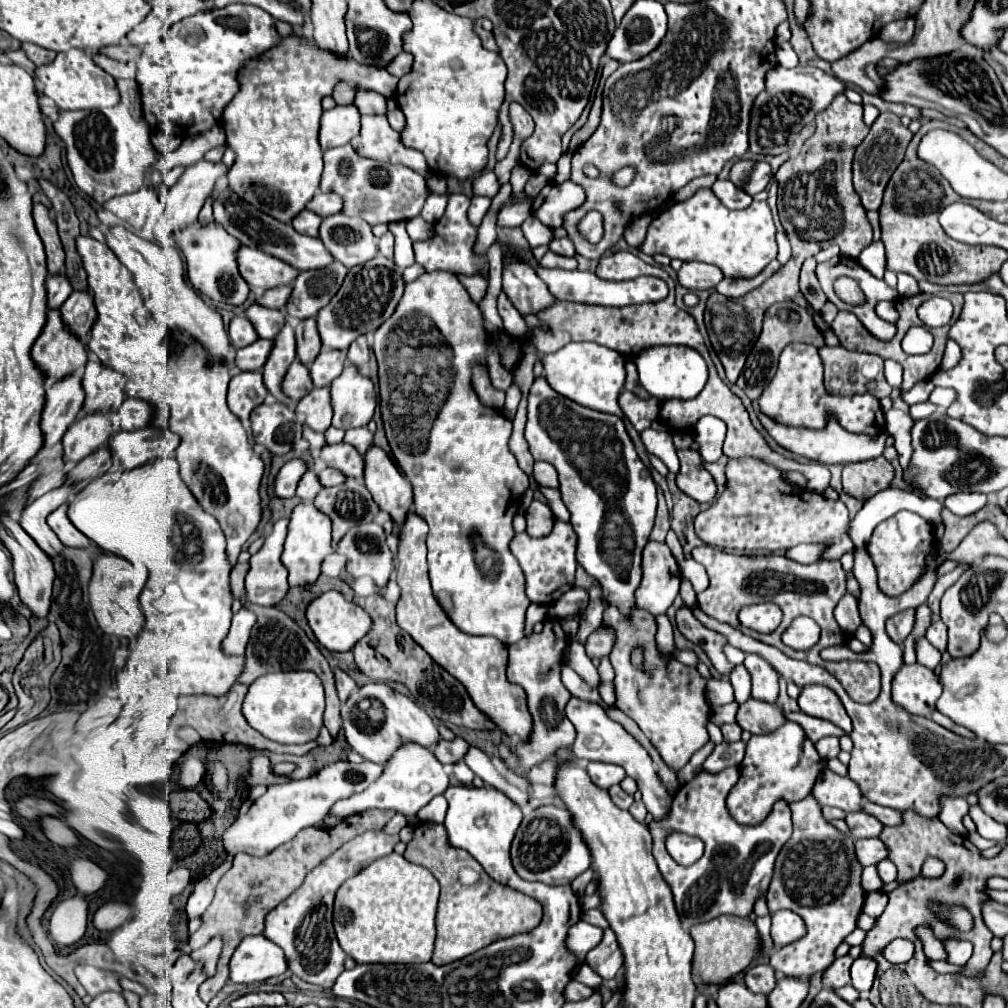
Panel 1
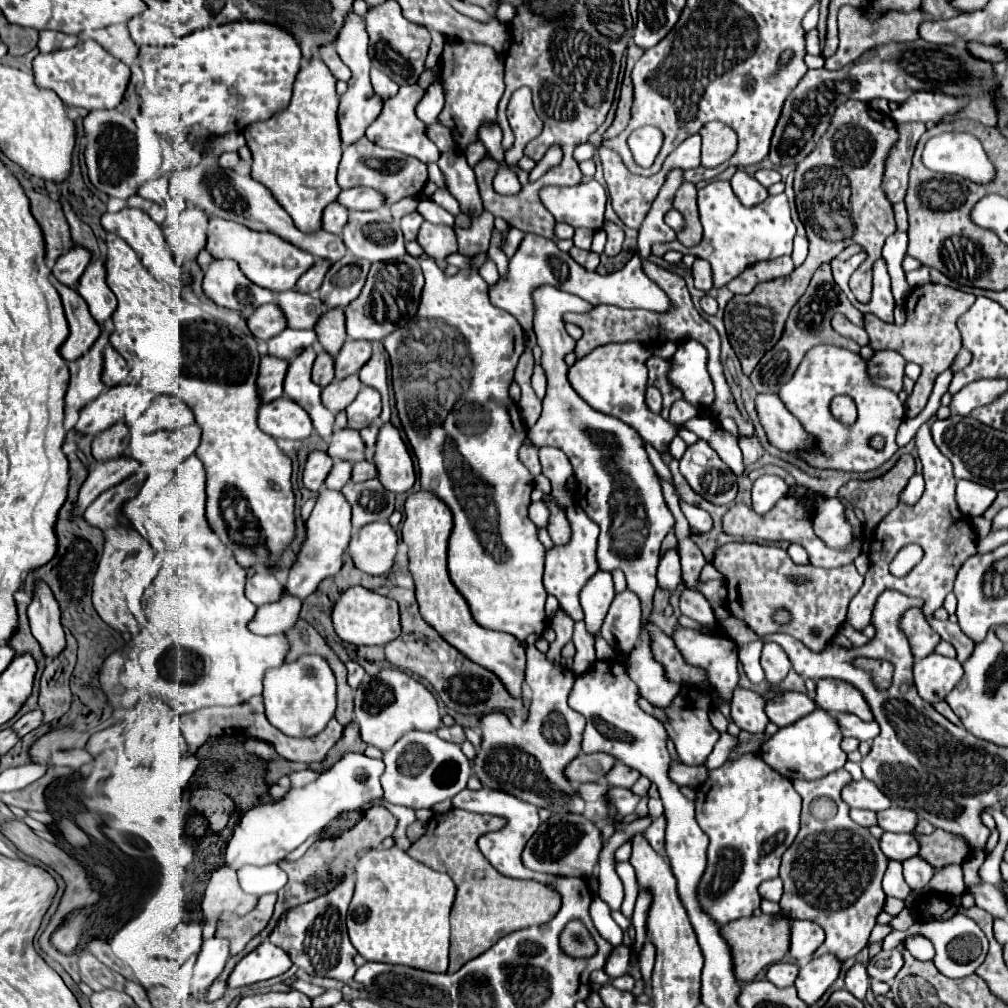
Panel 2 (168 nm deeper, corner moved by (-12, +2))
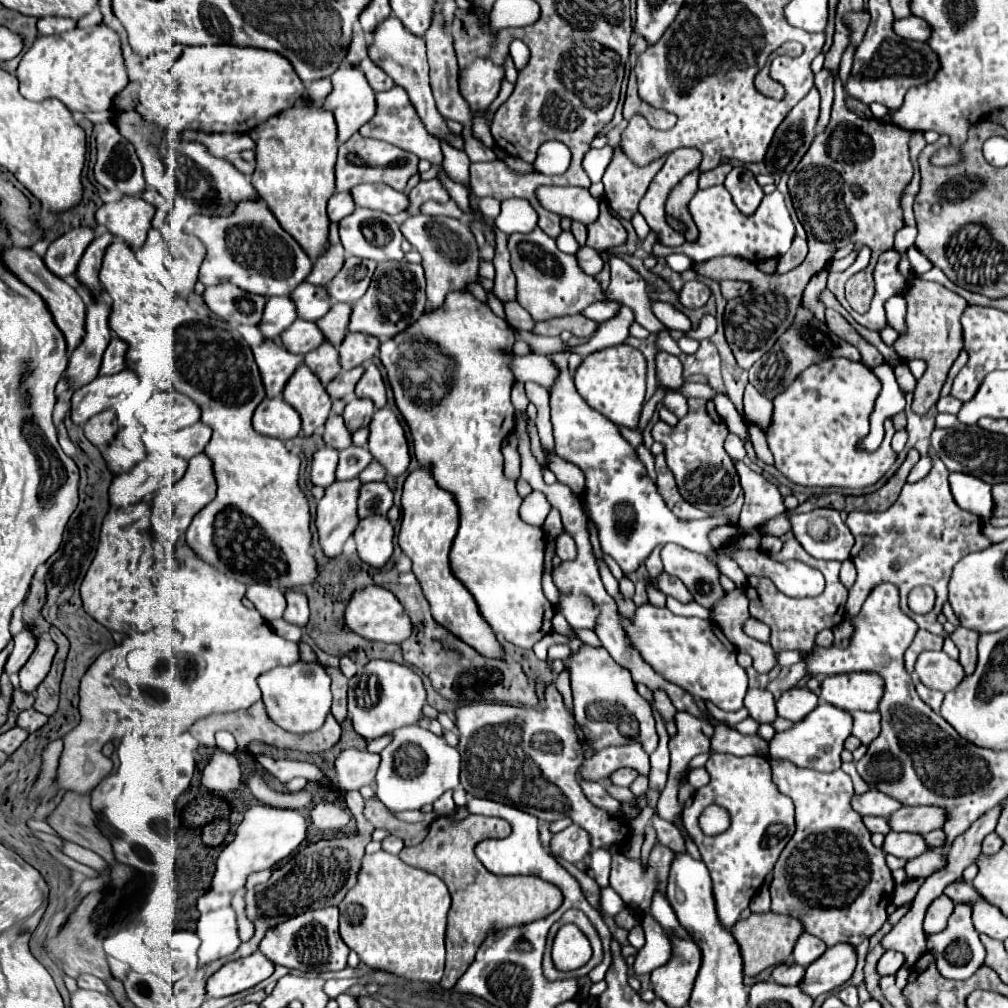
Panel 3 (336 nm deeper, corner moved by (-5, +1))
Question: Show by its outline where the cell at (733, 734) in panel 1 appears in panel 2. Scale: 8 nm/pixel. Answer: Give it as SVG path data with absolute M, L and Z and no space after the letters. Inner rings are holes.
M738 688L730 702L732 722L746 732L764 732L768 718L764 714L764 698L752 690Z

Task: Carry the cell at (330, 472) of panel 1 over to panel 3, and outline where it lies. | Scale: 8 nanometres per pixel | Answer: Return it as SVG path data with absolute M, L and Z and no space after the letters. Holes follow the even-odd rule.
M371 461L371 465L359 475L359 479L363 483L369 483L369 481L383 481L387 475L387 471L383 471L383 465L377 463L377 461Z

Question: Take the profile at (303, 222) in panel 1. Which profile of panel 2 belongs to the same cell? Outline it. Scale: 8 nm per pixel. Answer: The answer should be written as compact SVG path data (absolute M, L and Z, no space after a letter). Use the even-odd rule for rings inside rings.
M332 202L330 206L326 206L326 210L322 214L322 230L340 236L346 220L348 220L348 210L344 206L340 206L338 202Z

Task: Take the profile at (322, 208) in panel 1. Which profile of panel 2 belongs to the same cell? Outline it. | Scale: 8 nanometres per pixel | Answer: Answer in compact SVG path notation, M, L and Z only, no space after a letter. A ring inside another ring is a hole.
M350 188L350 190L342 190L338 194L338 200L342 202L342 206L346 206L350 212L352 210L378 210L382 208L382 196L372 190L372 188Z

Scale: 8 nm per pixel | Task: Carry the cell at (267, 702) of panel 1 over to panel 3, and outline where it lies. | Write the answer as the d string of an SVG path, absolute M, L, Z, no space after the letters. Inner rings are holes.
M293 663L287 667L275 667L259 677L259 687L263 691L263 703L271 719L289 733L311 733L317 731L329 709L331 709L331 691L329 675L319 663Z

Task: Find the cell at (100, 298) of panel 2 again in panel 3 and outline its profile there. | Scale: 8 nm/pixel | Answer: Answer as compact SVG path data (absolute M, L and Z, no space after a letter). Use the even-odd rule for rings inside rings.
M103 233L101 237L97 237L87 247L87 251L83 253L79 267L75 271L77 281L83 283L83 287L87 287L87 291L91 291L91 293L97 293L101 289L97 275L99 275L99 269L101 269L101 259L105 255L105 249L111 245L111 241L113 241L111 233Z

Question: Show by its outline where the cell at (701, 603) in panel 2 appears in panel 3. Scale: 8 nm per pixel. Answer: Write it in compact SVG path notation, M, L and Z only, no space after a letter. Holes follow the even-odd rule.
M665 571L657 575L657 587L659 587L665 595L671 595L671 597L679 599L681 603L689 603L689 601L693 601L693 597L691 597L691 593L687 591L687 587L685 587L679 579L667 575Z

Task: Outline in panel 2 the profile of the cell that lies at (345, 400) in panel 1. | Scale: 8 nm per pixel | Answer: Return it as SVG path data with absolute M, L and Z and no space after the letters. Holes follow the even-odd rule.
M362 386L356 400L346 408L348 426L354 430L362 430L370 426L380 416L380 408L382 408L382 402L380 402L378 390L370 386Z

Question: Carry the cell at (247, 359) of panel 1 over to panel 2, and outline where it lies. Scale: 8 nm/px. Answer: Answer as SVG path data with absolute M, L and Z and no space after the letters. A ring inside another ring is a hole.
M286 328L282 334L268 340L268 354L282 358L282 360L292 360L306 346L312 346L312 344L316 344L314 330L290 330L290 328Z

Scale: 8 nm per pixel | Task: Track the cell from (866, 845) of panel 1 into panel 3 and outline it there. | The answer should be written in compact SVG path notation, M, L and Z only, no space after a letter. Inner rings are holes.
M891 831L885 837L883 849L889 855L903 857L903 859L913 859L913 857L919 857L921 853L927 851L927 843L925 843L923 835L915 835L915 833L895 833L895 831Z

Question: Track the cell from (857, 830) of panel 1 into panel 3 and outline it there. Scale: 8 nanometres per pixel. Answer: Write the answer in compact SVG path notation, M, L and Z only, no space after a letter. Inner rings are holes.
M901 807L891 815L889 825L893 831L929 833L941 829L945 821L947 811L941 811L941 807Z

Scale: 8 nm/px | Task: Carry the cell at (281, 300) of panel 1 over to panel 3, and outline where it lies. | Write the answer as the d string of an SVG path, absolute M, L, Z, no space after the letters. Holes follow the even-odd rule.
M335 243L315 261L315 267L313 267L311 275L307 277L307 281L315 283L315 285L327 285L339 273L339 267L343 267L343 263L345 263L343 245Z

